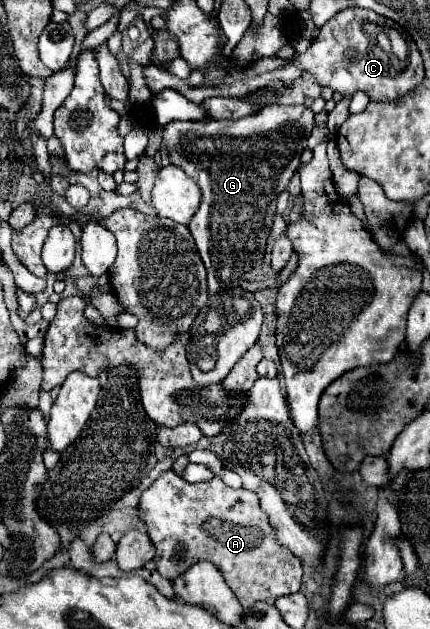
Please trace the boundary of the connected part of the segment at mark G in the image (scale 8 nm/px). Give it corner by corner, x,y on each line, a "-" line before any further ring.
266,105
262,107
258,113
254,115
248,115
248,117
242,117
242,119
236,119
236,121
170,121
162,127
162,145
168,149
168,159
172,165
178,165
184,169
184,173
188,177
194,179
194,183
200,187
202,191
202,201
200,201
200,207
198,211
194,213
194,217
190,219
188,223
188,229
196,241
196,247
198,247
198,253
206,265
206,271
208,271
208,293
214,295
214,293
220,293
222,289
226,287
236,287
240,285
242,281
246,279
254,279
262,273
262,265
264,265
264,251
266,251
266,241
268,241
268,235
270,235
270,229
272,229
272,219
274,219
274,213
276,213
276,201
280,197
280,193
288,187
292,175
298,171
300,167
300,153
306,149
306,141
310,137
314,129
314,113
304,107
304,105

